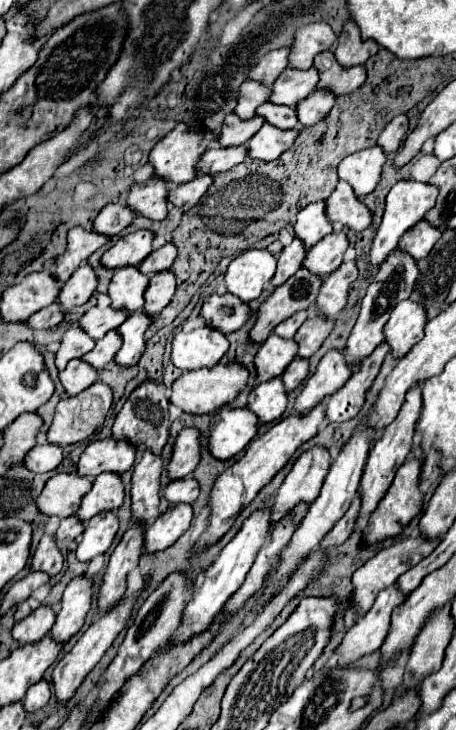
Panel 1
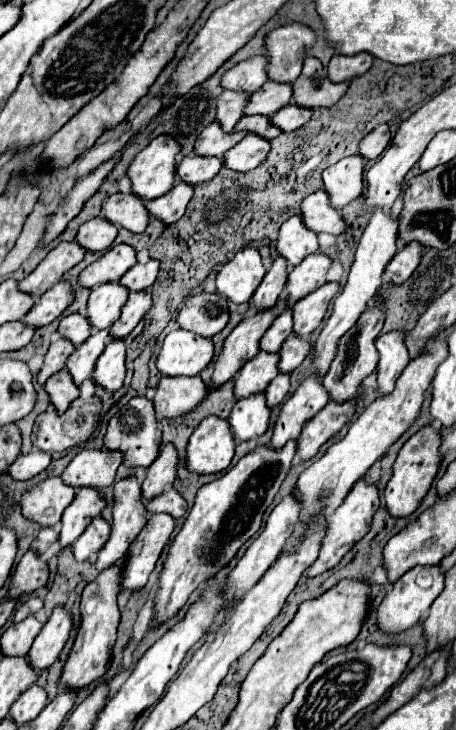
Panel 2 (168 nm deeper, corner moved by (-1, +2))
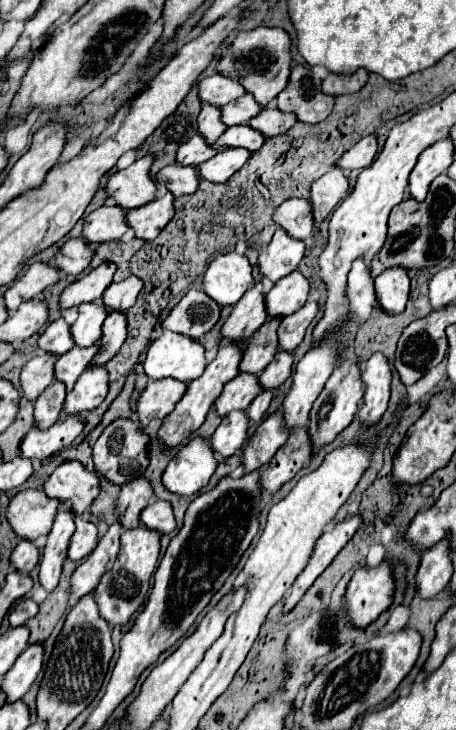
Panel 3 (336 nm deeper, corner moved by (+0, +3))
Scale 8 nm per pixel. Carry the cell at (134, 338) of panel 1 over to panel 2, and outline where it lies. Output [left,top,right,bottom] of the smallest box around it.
[93,338,127,390]

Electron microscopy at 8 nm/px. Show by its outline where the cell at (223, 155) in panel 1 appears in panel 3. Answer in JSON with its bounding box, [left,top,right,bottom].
[156,163,200,197]

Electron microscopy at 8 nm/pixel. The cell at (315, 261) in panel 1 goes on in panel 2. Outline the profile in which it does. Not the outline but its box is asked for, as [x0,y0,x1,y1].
[285,252,333,306]

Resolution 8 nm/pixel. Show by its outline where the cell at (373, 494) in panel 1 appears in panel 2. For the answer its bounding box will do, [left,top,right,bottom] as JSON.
[309,478,379,576]

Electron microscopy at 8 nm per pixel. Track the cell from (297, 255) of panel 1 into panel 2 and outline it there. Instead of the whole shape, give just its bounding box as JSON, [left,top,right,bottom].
[253,256,289,310]

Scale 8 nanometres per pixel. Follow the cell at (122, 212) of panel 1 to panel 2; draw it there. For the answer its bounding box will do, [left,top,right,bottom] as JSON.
[77,216,119,252]

